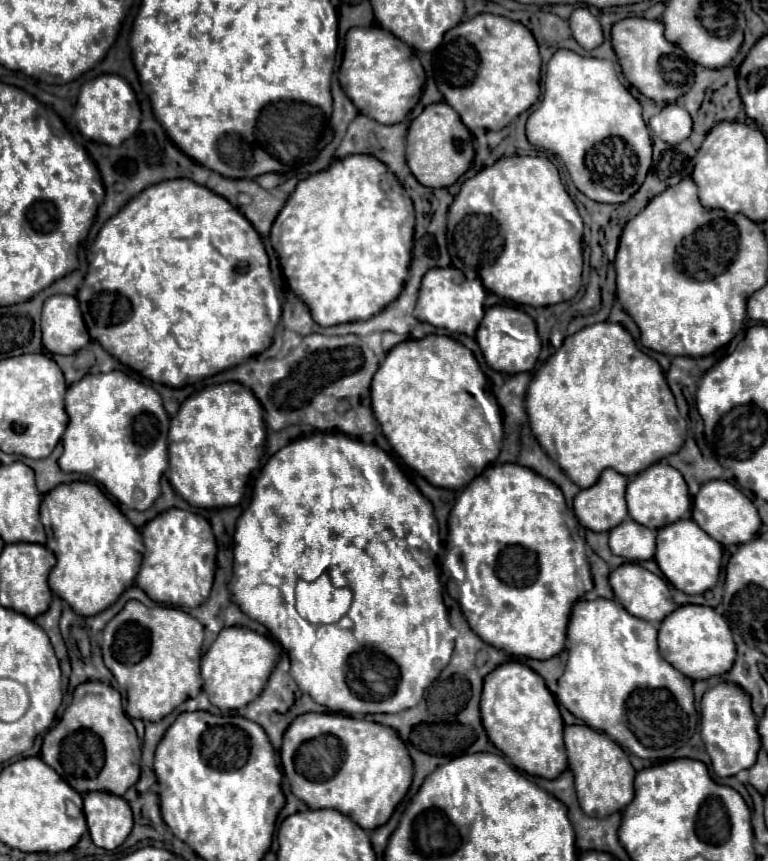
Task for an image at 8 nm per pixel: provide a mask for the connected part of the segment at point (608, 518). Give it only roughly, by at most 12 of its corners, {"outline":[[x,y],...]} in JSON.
{"outline":[[611,468],[579,490],[579,524],[609,532],[627,516],[627,478]]}

